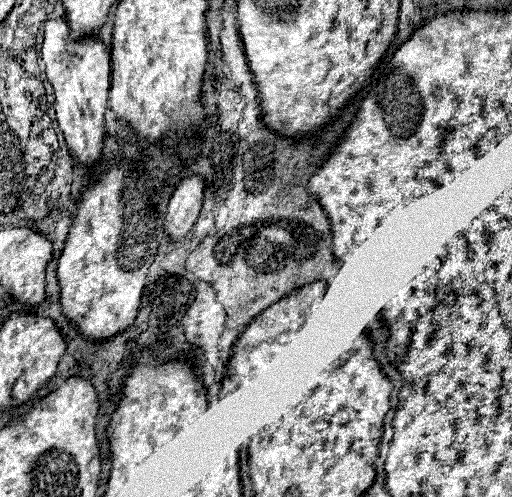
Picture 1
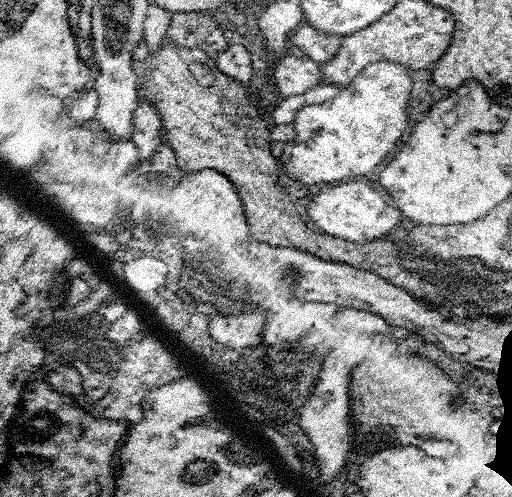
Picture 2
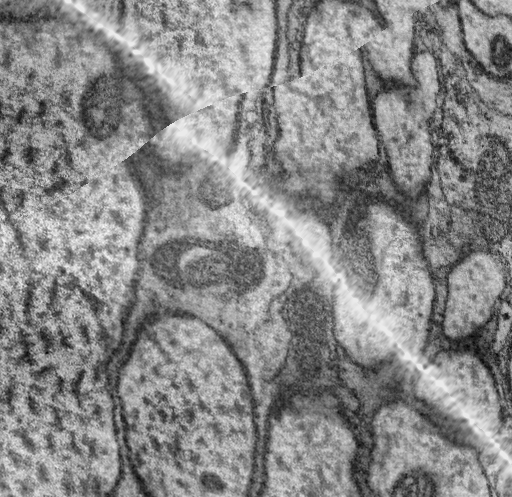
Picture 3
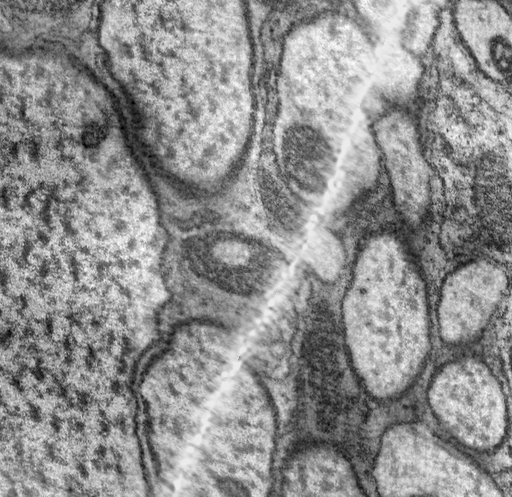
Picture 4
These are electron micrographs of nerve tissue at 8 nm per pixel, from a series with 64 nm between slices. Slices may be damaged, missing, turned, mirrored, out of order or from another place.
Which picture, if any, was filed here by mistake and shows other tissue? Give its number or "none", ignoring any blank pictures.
2

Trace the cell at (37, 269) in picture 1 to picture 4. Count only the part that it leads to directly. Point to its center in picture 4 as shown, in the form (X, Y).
(469, 296)

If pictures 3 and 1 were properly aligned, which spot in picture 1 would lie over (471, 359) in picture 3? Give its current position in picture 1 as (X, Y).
(16, 326)

